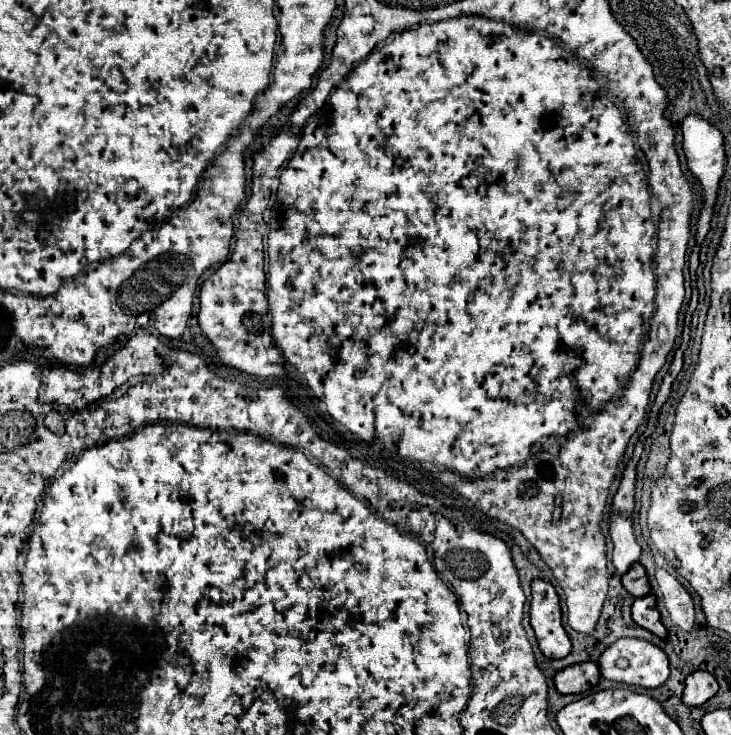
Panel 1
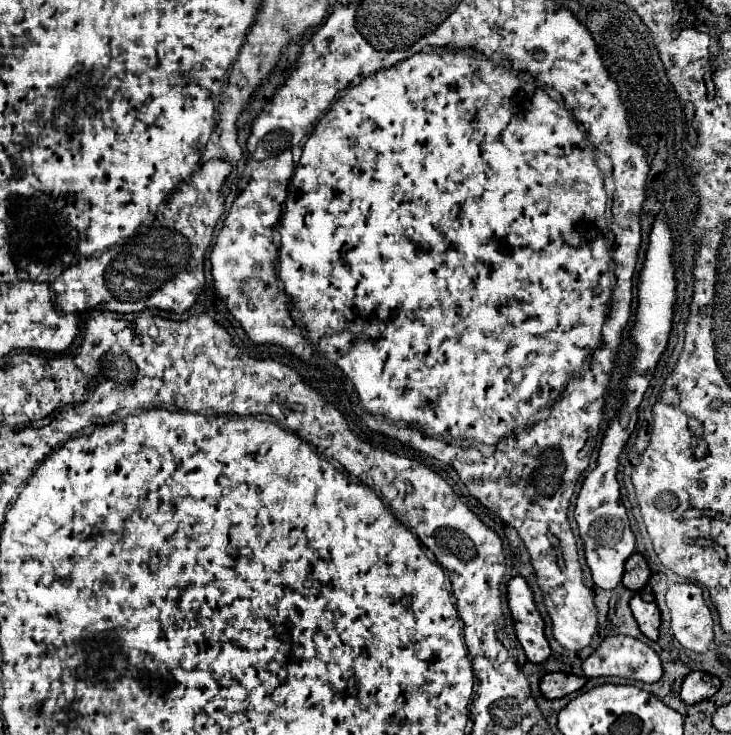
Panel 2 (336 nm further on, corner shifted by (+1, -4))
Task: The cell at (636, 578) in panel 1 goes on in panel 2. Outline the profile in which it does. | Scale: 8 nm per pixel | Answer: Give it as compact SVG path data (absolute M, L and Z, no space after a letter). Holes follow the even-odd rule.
M635 553L629 557L629 561L625 563L625 575L623 575L623 585L629 589L629 591L639 591L647 585L651 577L651 571L649 571L649 565L645 561L643 555Z

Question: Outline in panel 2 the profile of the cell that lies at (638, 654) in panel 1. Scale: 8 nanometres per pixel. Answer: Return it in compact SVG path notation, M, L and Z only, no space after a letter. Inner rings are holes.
M615 635L607 637L595 653L583 663L583 675L585 677L601 677L601 675L613 675L613 677L623 677L623 679L635 679L643 683L655 683L661 679L663 669L661 669L661 659L659 655L641 643L639 639L627 637L627 635Z

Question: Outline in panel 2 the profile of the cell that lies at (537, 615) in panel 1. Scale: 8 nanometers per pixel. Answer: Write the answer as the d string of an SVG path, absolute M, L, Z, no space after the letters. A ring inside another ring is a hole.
M513 577L507 585L509 607L515 619L515 633L525 649L529 661L543 663L551 655L551 647L545 639L545 623L535 605L533 591L523 577Z

